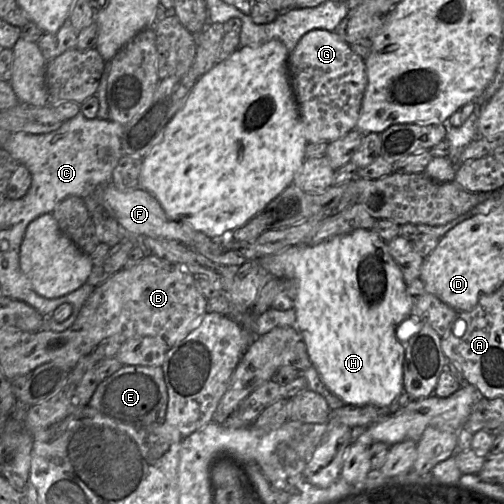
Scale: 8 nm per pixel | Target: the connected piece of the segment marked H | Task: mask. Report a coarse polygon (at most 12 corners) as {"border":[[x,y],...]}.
{"border":[[372,229],[258,259],[346,405],[403,395],[411,317]]}

